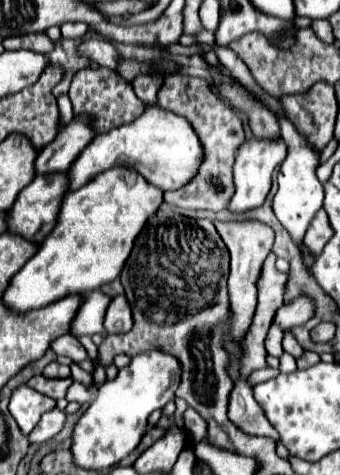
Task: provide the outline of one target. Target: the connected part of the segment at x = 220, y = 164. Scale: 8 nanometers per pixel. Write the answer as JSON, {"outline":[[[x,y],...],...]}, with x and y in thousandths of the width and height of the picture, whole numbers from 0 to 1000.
{"outline":[[[515,154],[491,162],[462,196],[462,221],[474,229],[509,234],[521,242],[538,242],[568,267],[597,309],[597,339],[579,360],[579,368],[521,402],[521,432],[544,440],[621,440],[650,444],[674,432],[674,419],[685,415],[685,318],[715,301],[721,276],[709,263],[709,251],[697,234],[644,208],[644,200],[621,187],[609,166],[591,162],[550,162],[532,154]]]}

